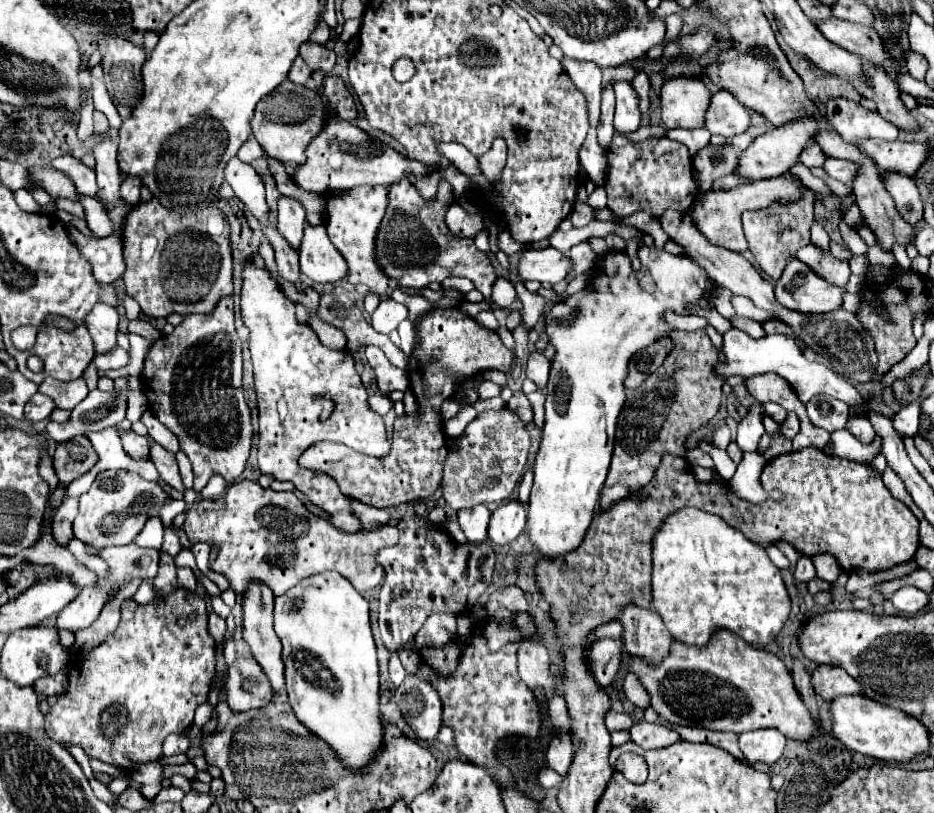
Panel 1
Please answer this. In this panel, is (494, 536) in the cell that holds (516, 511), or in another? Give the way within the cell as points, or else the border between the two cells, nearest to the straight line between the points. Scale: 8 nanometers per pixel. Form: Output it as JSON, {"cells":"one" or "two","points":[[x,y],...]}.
{"cells":"one","points":[[514,510],[502,526]]}

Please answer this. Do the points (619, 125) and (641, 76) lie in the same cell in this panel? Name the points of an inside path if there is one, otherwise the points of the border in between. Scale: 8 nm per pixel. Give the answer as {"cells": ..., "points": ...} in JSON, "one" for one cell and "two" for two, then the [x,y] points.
{"cells":"two","points":[[631,82],[631,86],[634,88],[635,94],[637,94],[637,98],[639,99],[638,109],[639,114],[641,114],[642,116]]}

